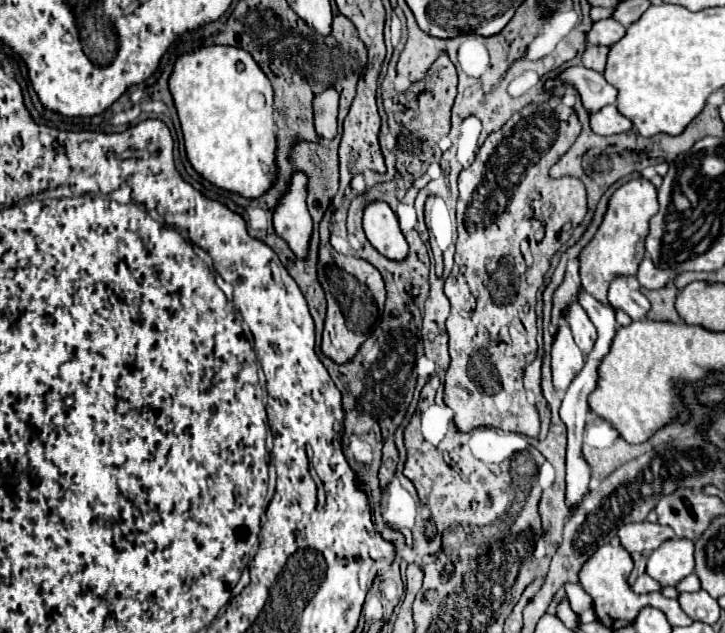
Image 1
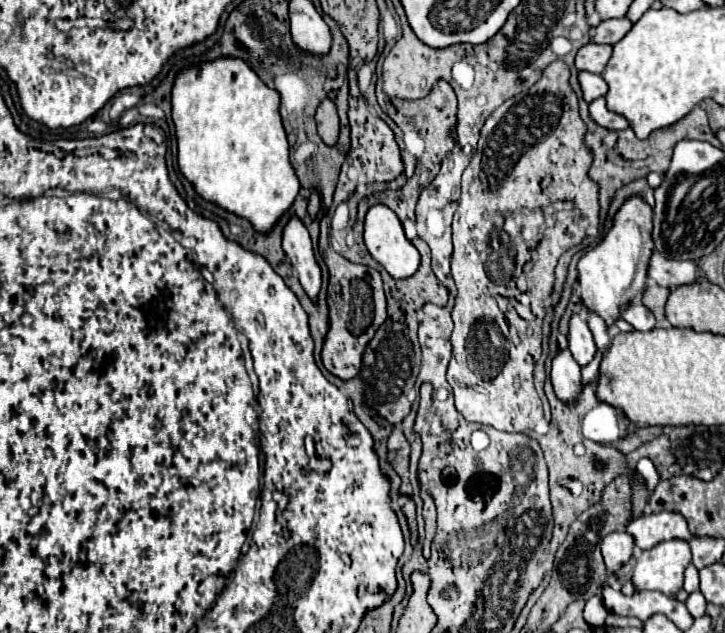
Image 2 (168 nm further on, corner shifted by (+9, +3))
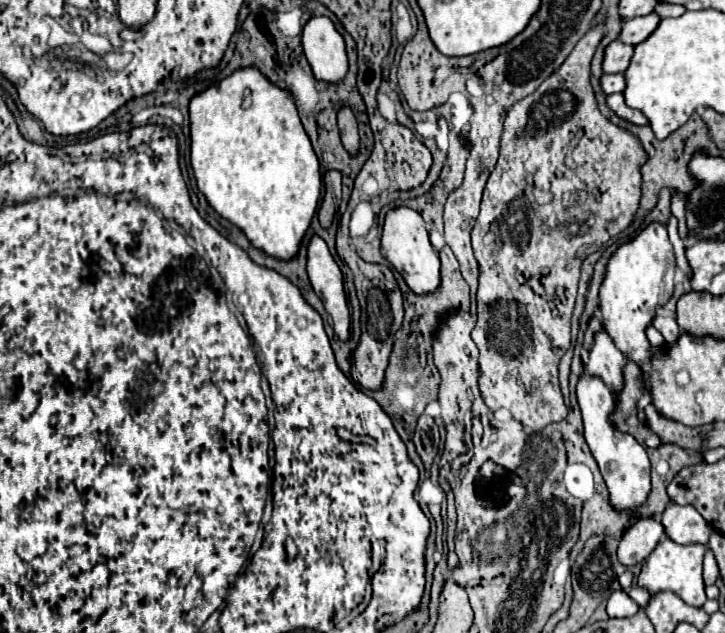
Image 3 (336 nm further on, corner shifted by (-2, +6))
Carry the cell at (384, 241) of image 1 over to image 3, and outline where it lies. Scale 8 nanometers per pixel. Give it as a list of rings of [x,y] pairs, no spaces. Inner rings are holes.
[[[408,207],[388,211],[382,229],[382,253],[416,295],[426,295],[440,287],[440,257],[430,243],[426,223],[418,211]]]

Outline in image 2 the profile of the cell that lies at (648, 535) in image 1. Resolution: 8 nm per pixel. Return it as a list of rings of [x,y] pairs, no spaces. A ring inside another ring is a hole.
[[[659,512],[659,514],[643,514],[639,518],[633,518],[625,532],[633,536],[635,548],[647,550],[663,540],[691,540],[691,534],[687,530],[687,522],[681,514],[675,512]]]

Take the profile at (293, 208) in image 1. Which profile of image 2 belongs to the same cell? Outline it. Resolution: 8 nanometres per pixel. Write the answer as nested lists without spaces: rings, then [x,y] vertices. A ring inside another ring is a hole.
[[[291,216],[287,226],[283,228],[283,252],[297,270],[301,286],[305,288],[309,298],[317,300],[321,288],[321,270],[313,256],[311,236],[297,216]]]

